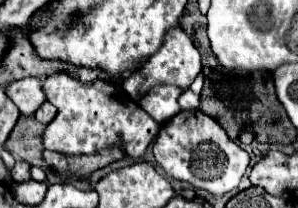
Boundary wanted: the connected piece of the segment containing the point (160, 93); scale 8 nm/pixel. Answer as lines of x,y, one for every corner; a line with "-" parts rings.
160,86
140,106
150,116
154,116
154,120
158,124
162,124
162,122
168,122
170,118
174,118
180,112
180,106
178,106
178,96
180,94
182,94
182,90
174,90
174,86

